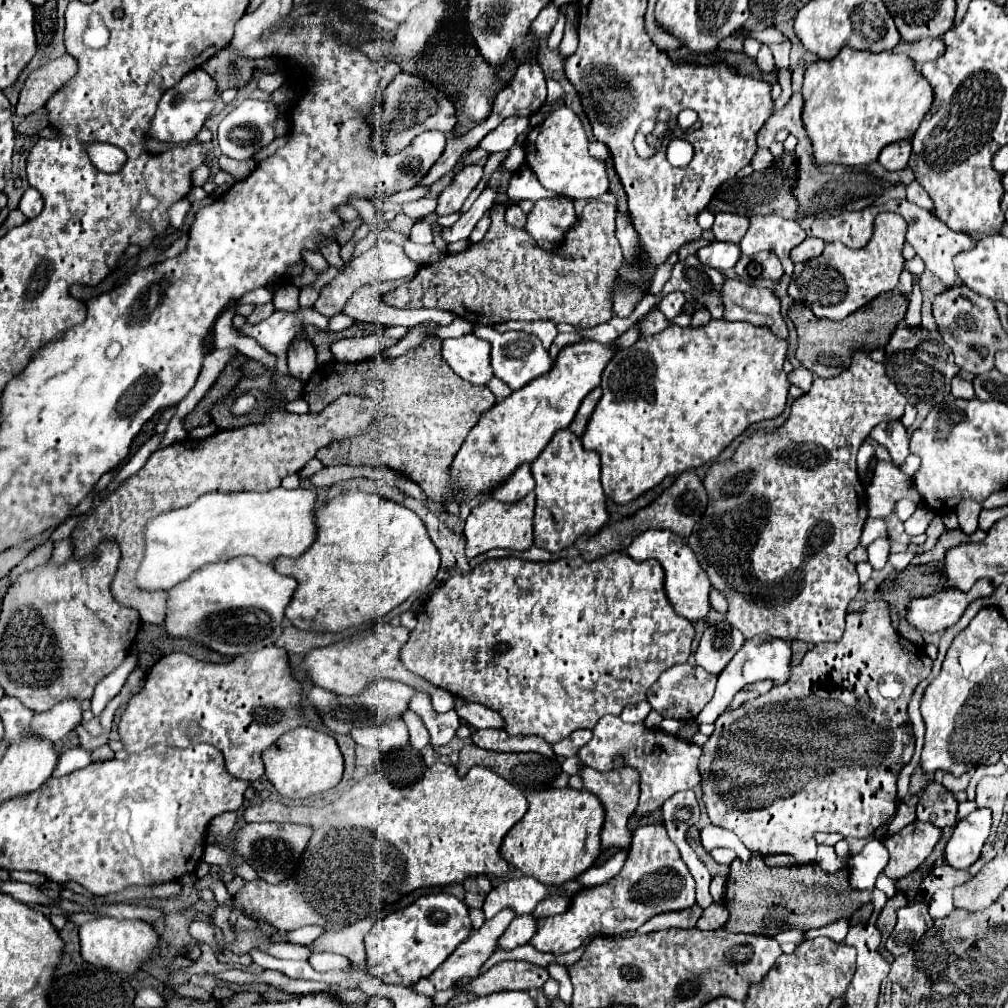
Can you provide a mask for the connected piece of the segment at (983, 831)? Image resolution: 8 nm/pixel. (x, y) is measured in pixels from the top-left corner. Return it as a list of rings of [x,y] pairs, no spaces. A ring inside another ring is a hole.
[[[975,809],[953,829],[953,835],[945,847],[945,859],[955,869],[969,869],[981,853],[983,843],[989,837],[991,811]]]

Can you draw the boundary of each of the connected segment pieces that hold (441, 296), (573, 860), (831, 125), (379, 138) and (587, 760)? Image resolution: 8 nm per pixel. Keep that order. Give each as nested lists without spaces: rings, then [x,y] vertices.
[[[589,201],[563,249],[543,253],[523,229],[511,229],[503,221],[503,205],[497,205],[491,213],[491,229],[481,243],[473,243],[467,251],[449,255],[439,263],[423,265],[411,281],[383,295],[383,301],[397,309],[437,307],[479,325],[515,319],[595,327],[613,317],[609,293],[623,261],[615,237],[615,213],[615,205]]]
[[[547,789],[547,791],[537,791],[533,795],[529,795],[529,809],[523,815],[523,819],[519,823],[515,823],[511,827],[511,831],[505,835],[503,843],[501,843],[501,857],[511,863],[513,867],[517,867],[521,873],[535,877],[537,881],[545,883],[545,885],[561,885],[569,879],[579,877],[583,871],[587,871],[597,855],[601,853],[601,845],[599,845],[599,831],[605,819],[605,811],[603,805],[599,803],[599,799],[589,793],[589,791],[575,791],[575,789]]]
[[[841,49],[835,59],[819,59],[811,63],[805,71],[803,97],[803,127],[811,141],[815,161],[821,165],[867,165],[877,161],[885,145],[913,137],[915,129],[923,121],[933,101],[931,85],[927,83],[927,79],[923,79],[923,75],[917,71],[915,63],[909,57],[893,51],[869,53],[855,49]]]
[[[401,71],[391,81],[391,85],[383,91],[381,101],[375,107],[375,113],[371,115],[371,121],[375,125],[377,151],[397,153],[423,131],[435,129],[435,131],[443,131],[445,135],[451,135],[457,125],[457,109],[453,101],[445,93],[441,93],[435,85],[431,85],[429,81],[423,81],[417,75]]]
[[[603,715],[595,729],[593,739],[583,745],[577,753],[577,757],[591,769],[597,771],[615,771],[615,759],[623,759],[623,767],[633,767],[641,773],[641,799],[631,815],[631,819],[639,821],[647,817],[649,813],[657,811],[667,797],[671,797],[677,791],[693,789],[701,783],[701,775],[697,769],[697,761],[701,757],[701,747],[695,743],[683,741],[675,735],[667,735],[661,729],[647,727],[645,723],[623,723],[619,717]]]

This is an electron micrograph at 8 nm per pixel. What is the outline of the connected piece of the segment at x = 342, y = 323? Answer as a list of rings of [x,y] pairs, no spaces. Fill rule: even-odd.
[[[339,313],[339,315],[335,315],[335,317],[331,317],[331,331],[345,331],[345,329],[349,329],[351,325],[355,325],[357,321],[353,319],[351,321],[351,317],[347,317],[347,315],[343,315],[343,313]]]

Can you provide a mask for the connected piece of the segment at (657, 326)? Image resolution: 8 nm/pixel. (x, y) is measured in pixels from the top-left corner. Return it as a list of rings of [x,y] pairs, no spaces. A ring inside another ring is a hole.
[[[655,309],[655,311],[651,311],[649,315],[643,317],[643,323],[641,323],[641,335],[655,335],[655,333],[667,329],[669,325],[671,325],[671,323]]]

